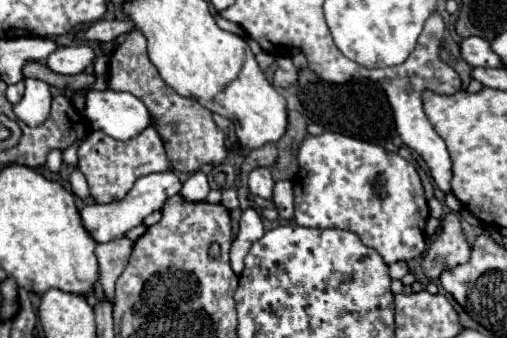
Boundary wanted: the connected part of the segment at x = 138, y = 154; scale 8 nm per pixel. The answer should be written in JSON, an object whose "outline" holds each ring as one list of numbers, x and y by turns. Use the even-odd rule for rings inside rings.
{"outline":[[148,126,144,132,126,142,118,142,104,132,90,132,78,148,78,168,88,180,92,198,98,204,110,204,122,200,140,176,168,170,168,158,154,126]]}

